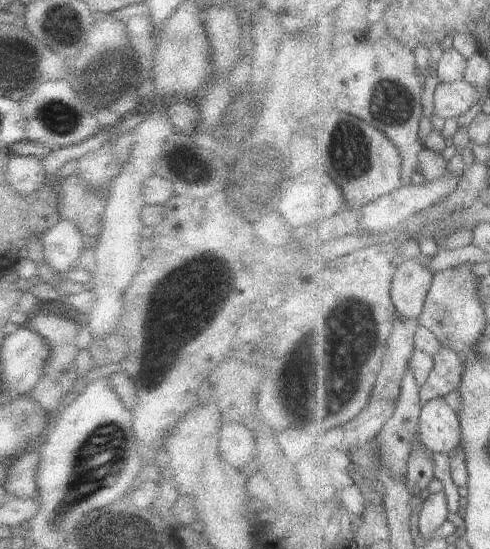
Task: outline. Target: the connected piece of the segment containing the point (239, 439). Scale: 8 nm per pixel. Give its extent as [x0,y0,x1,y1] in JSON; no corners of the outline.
[219,424,255,468]

